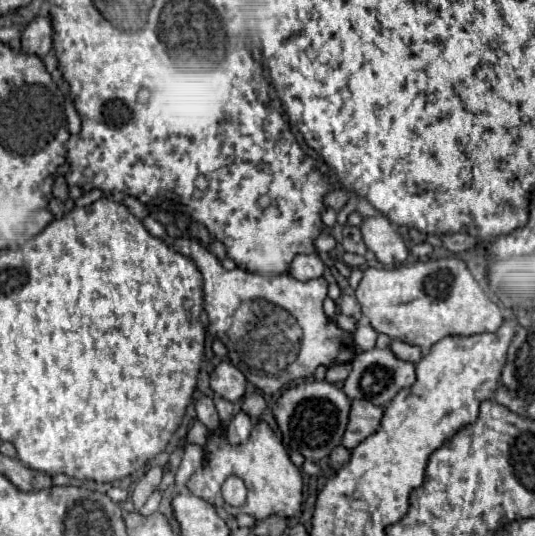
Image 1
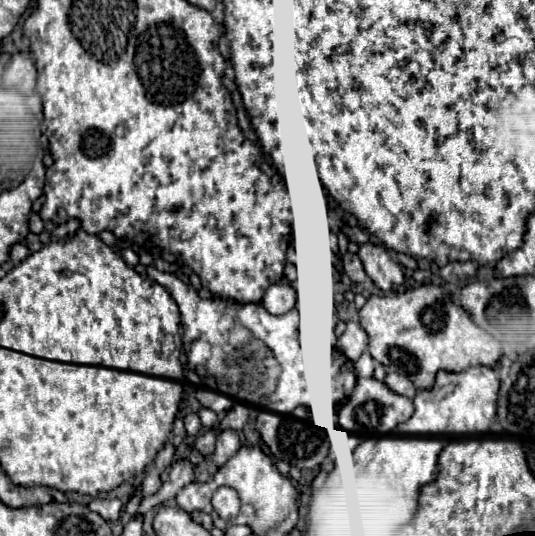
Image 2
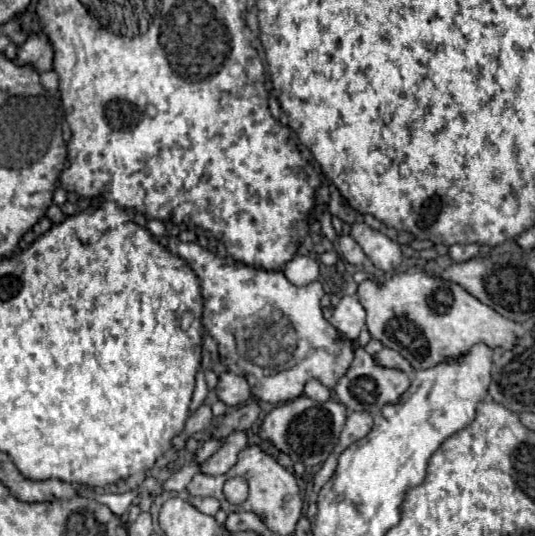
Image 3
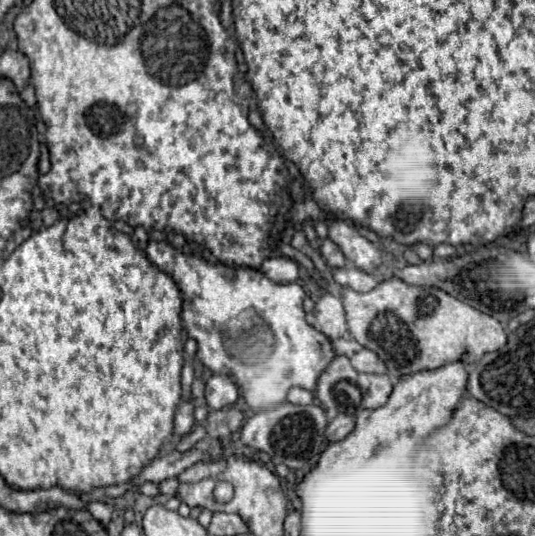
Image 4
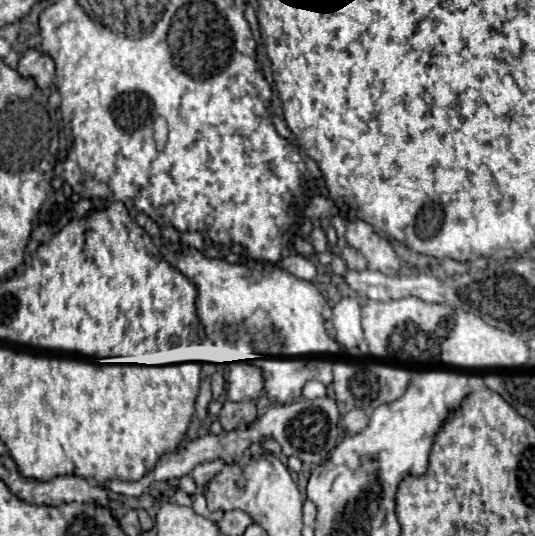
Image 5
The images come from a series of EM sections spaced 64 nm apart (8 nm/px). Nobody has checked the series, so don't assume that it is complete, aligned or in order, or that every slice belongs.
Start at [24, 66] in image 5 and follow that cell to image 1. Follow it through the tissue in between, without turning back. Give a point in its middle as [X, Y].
[37, 39]

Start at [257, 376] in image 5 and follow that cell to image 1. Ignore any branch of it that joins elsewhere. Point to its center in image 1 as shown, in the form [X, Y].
[228, 381]

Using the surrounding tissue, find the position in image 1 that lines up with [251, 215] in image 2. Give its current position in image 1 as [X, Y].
[279, 187]

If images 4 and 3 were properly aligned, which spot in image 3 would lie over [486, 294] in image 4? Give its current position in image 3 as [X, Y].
[503, 297]

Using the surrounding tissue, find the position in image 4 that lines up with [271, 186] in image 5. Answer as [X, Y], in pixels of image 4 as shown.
[250, 191]

